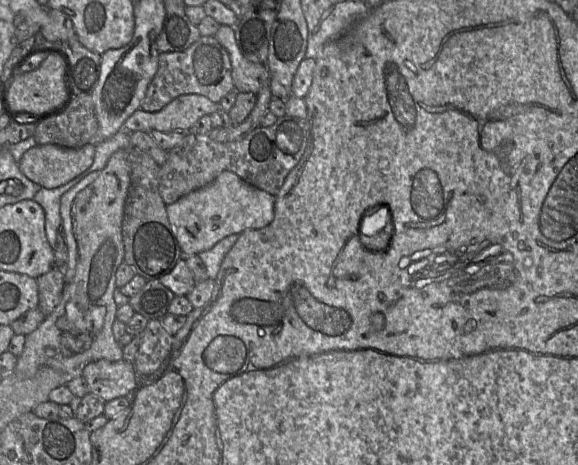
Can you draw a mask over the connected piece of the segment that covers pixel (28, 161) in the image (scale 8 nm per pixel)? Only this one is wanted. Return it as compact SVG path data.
M54 144L28 149L19 162L20 171L46 189L60 187L85 172L93 163L95 145L65 148Z

